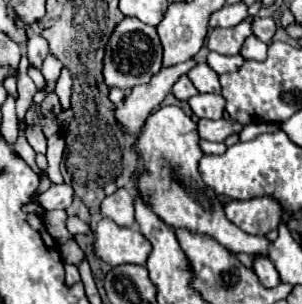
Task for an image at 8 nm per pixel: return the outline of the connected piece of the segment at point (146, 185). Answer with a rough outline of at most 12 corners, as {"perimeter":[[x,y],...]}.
{"perimeter":[[161,106],[141,128],[139,192],[171,226],[267,258],[203,184],[197,124]]}

